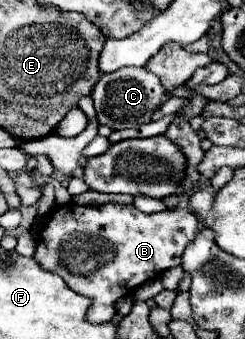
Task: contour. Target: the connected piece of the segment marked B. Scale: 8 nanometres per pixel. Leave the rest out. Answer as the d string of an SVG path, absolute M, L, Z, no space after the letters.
M59 205L39 233L35 261L57 273L69 289L93 301L87 311L91 323L111 321L117 313L117 299L129 295L149 279L181 265L185 247L197 237L199 221L189 209L165 209L161 213L141 213L133 205Z

